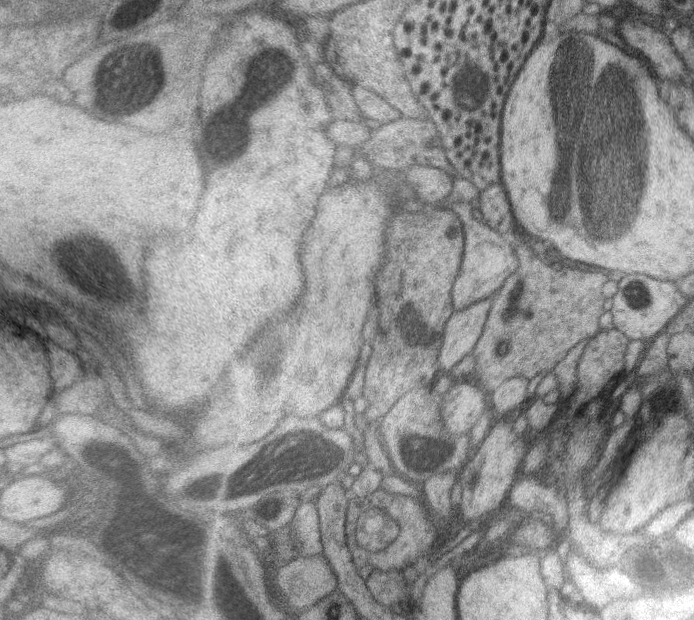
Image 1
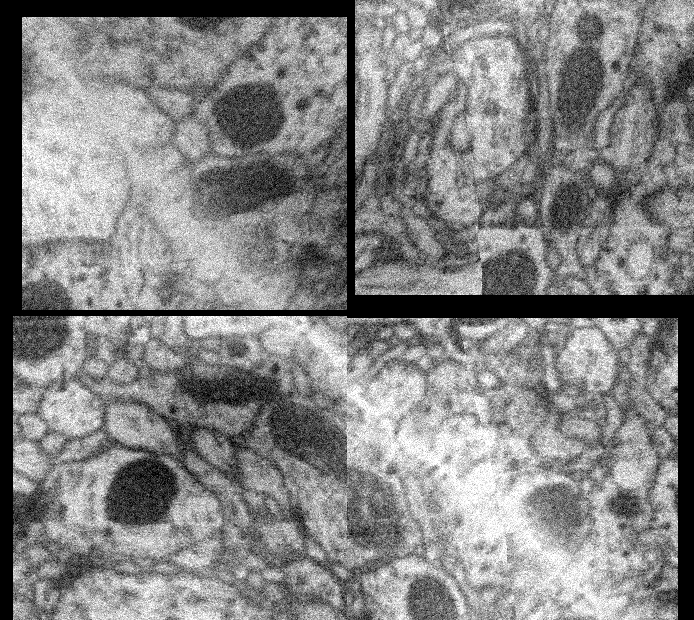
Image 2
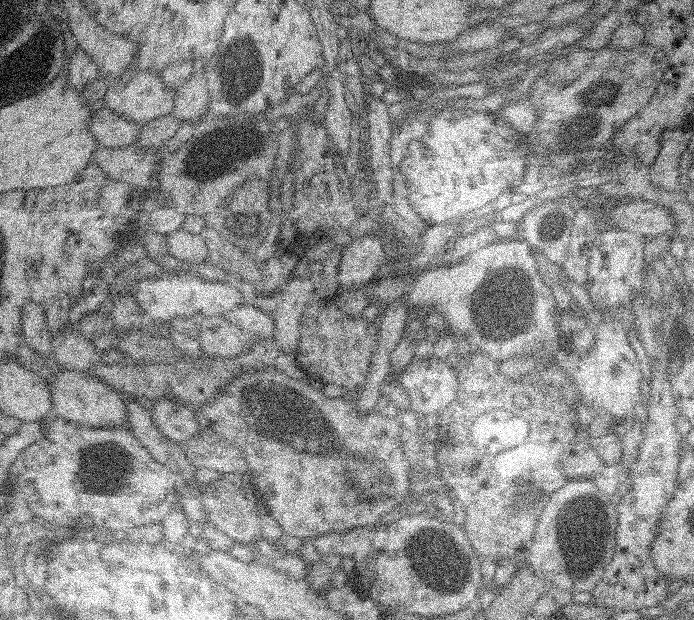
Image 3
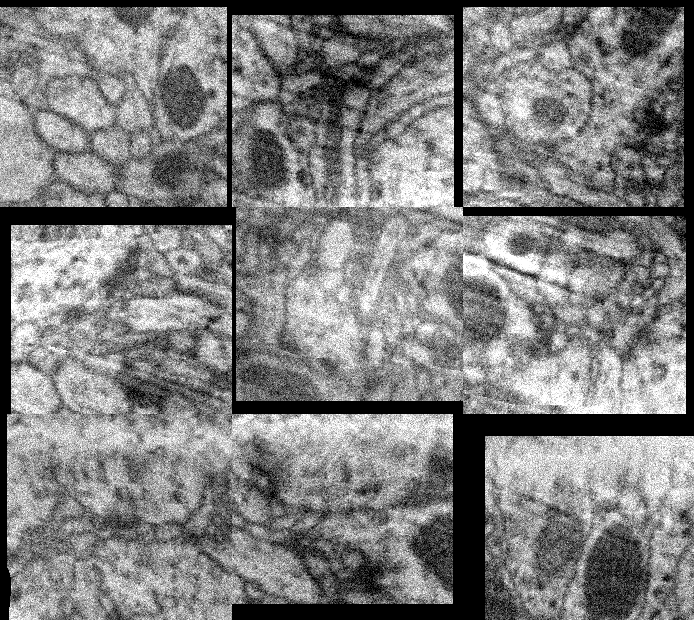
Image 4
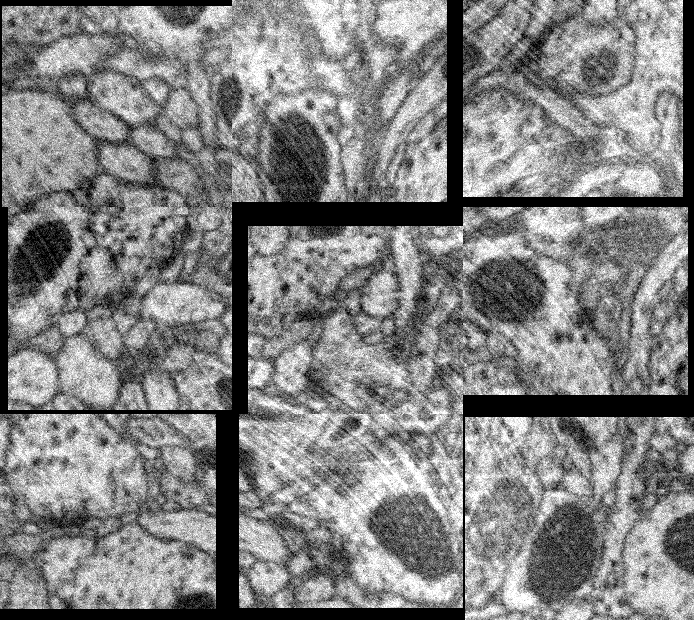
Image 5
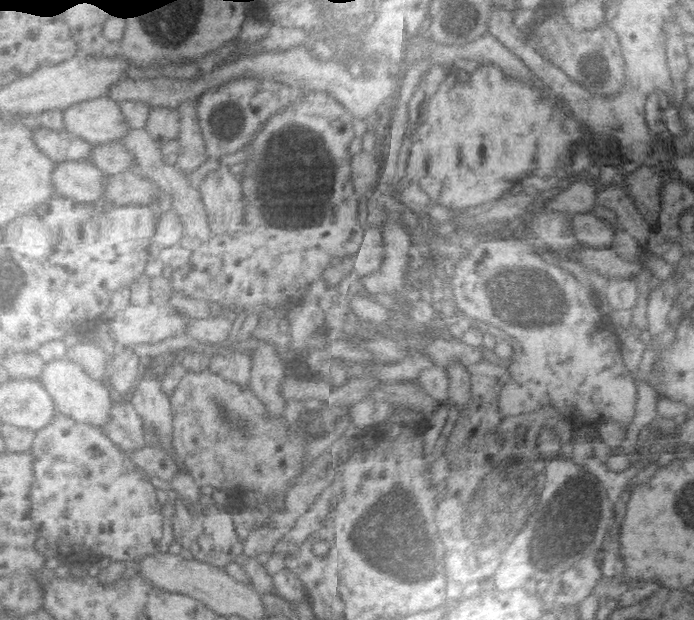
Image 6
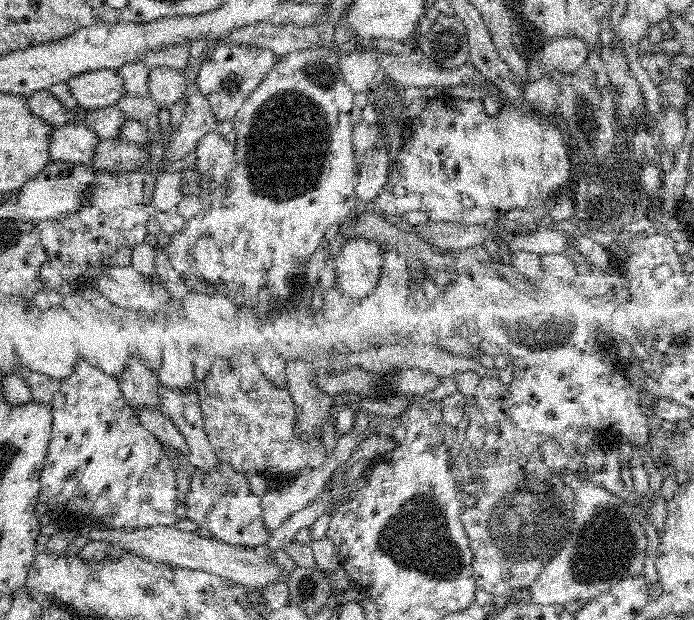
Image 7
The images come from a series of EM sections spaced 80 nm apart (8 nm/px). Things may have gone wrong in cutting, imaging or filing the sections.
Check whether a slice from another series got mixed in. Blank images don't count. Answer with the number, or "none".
1

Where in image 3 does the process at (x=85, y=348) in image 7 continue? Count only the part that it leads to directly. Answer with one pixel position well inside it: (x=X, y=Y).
(x=81, y=401)

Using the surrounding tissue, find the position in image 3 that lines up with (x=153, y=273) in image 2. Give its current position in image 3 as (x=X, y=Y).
(x=106, y=220)

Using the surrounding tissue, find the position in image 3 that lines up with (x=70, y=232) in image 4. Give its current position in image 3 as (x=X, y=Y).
(x=70, y=204)

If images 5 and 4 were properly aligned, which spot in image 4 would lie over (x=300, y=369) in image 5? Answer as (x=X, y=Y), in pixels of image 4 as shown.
(x=276, y=328)

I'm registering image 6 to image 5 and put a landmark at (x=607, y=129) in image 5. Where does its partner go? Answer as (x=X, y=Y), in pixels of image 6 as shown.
(x=603, y=133)

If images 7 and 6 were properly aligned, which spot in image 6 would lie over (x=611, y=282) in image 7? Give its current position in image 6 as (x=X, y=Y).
(x=638, y=238)

